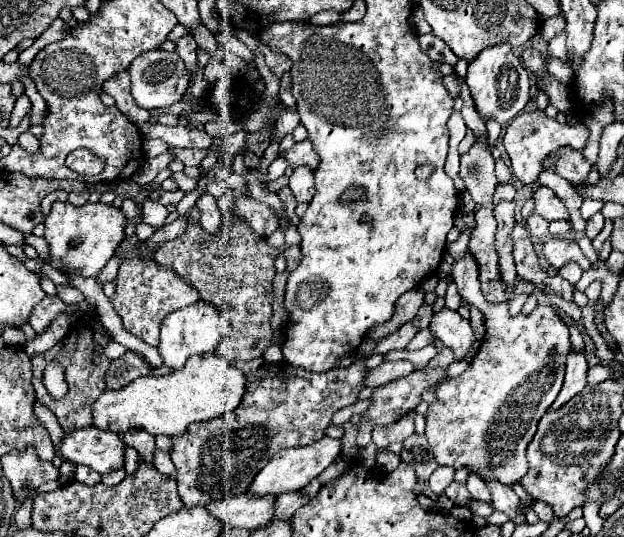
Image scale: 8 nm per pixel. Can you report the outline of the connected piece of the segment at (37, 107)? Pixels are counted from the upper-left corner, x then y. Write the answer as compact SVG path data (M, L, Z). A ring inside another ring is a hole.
M30 77L22 79L22 83L26 83L26 95L30 97L32 101L32 111L30 111L30 123L32 125L40 125L40 121L44 119L44 113L46 113L46 105L44 105L44 97L36 91L34 83L30 81Z

